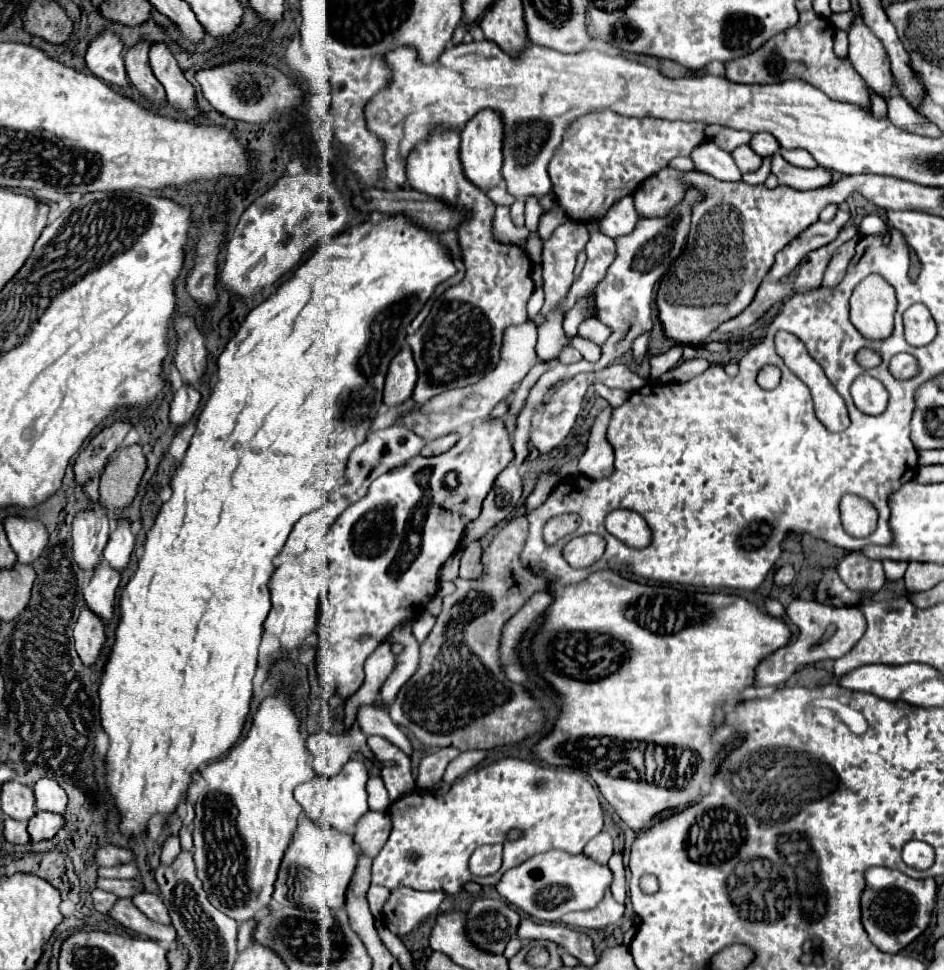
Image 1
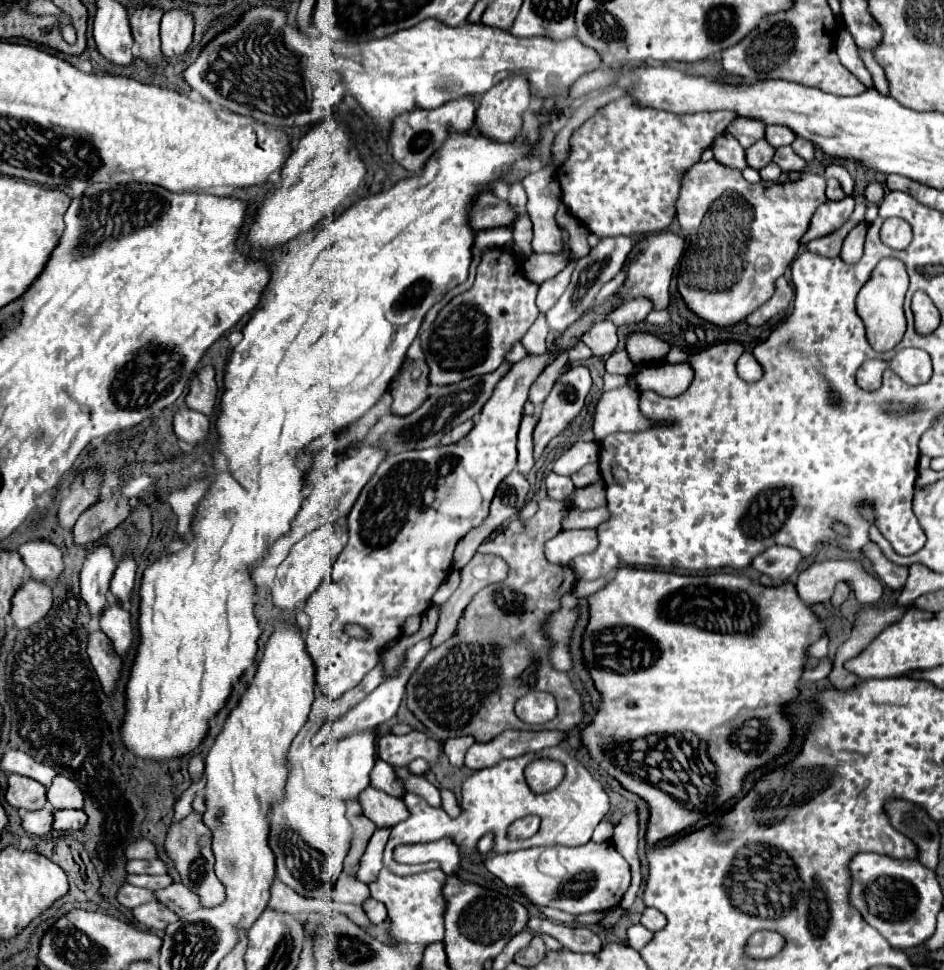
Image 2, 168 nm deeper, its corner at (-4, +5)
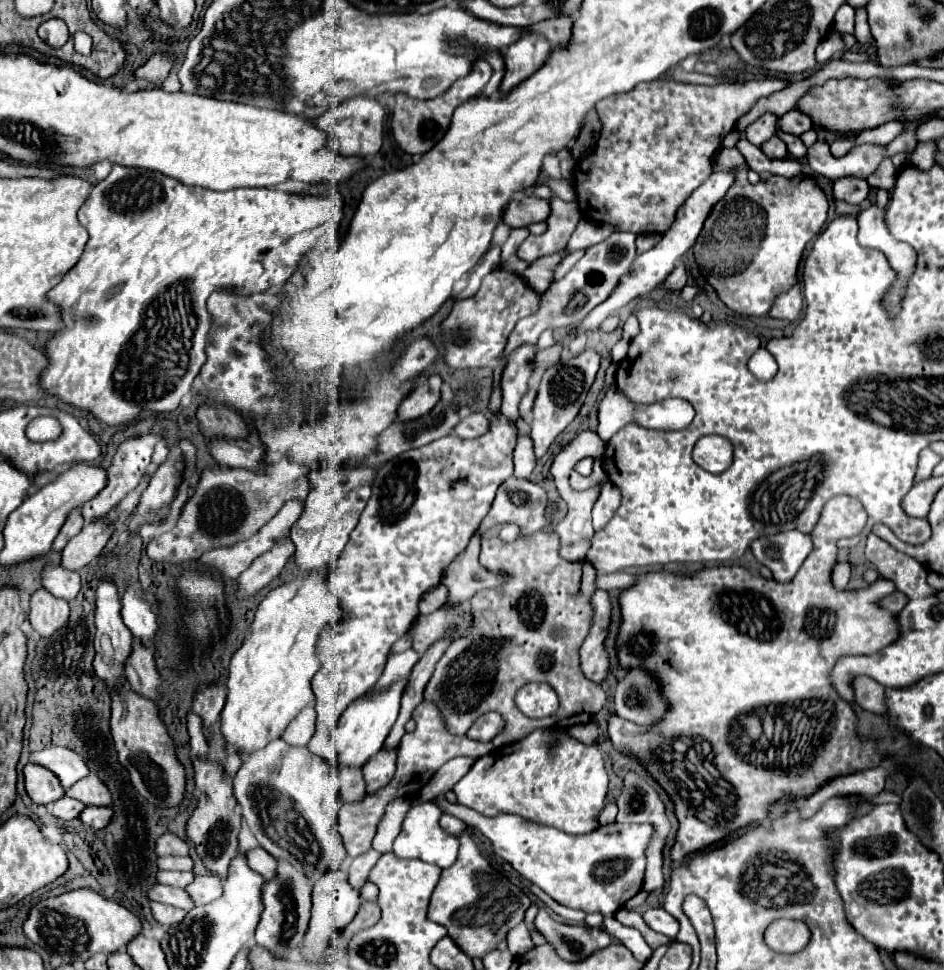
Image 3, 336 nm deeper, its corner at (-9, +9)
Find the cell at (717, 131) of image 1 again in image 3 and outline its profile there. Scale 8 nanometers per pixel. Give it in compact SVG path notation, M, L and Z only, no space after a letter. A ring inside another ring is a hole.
M767 112L767 114L763 114L761 118L757 118L753 124L747 126L745 136L747 136L747 140L749 140L751 144L759 146L759 144L763 144L765 140L769 140L775 132L777 132L777 116L771 114L771 112Z

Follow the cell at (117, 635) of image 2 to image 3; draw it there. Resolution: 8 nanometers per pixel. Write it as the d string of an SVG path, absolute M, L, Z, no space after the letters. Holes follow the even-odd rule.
M133 638L131 654L125 662L125 678L135 692L151 700L157 698L159 676L153 664L153 650L147 644L143 644L139 638Z

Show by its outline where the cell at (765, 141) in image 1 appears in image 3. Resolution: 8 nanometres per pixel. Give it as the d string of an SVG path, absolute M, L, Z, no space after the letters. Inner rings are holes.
M789 110L787 114L779 116L779 122L777 122L779 130L787 132L787 134L793 134L793 136L801 136L803 132L807 132L809 128L813 128L813 122L807 114L799 112L799 110Z

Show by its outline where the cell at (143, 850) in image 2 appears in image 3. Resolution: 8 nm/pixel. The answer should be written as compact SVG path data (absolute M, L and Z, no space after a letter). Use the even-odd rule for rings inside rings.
M167 832L163 836L157 838L157 846L155 846L155 854L157 856L185 856L185 852L189 852L189 844L185 840L181 840L179 836Z

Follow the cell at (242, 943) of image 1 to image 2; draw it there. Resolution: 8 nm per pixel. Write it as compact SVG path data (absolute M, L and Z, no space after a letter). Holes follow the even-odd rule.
M274 878L272 890L270 890L270 900L268 907L280 912L290 912L294 916L304 918L310 912L322 910L324 900L314 900L314 898L304 898L296 894L292 888L288 888L284 882Z

